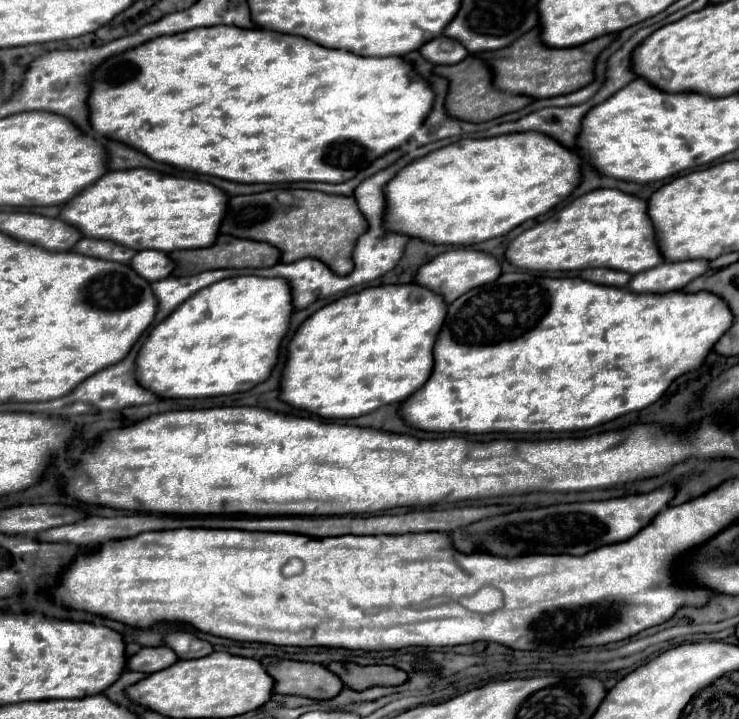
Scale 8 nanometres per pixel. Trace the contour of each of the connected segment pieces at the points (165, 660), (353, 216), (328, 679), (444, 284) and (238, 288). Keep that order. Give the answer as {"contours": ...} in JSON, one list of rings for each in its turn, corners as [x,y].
{"contours":[[[[143,647],[137,655],[133,655],[127,661],[127,669],[141,671],[141,673],[155,673],[167,669],[175,661],[179,661],[179,657],[169,647]]],[[[271,189],[255,195],[229,197],[219,231],[277,247],[281,251],[281,263],[313,257],[323,261],[333,273],[349,275],[353,271],[353,245],[359,235],[367,231],[367,221],[353,197],[325,195],[305,189]]],[[[273,659],[267,673],[275,679],[275,693],[301,695],[309,699],[333,699],[341,693],[343,683],[325,665]]],[[[453,249],[453,251],[447,251],[439,257],[431,259],[429,263],[421,265],[413,283],[431,289],[433,293],[441,295],[445,299],[445,303],[449,303],[449,301],[455,301],[457,297],[461,297],[461,293],[467,293],[469,289],[473,289],[477,285],[485,285],[485,281],[495,281],[499,275],[501,275],[501,267],[495,257],[481,253],[481,251],[473,251],[473,249]]],[[[255,275],[217,281],[197,291],[151,329],[135,359],[135,381],[163,399],[203,399],[249,391],[271,375],[271,369],[277,363],[279,343],[289,327],[291,311],[289,285],[283,281]]]]}

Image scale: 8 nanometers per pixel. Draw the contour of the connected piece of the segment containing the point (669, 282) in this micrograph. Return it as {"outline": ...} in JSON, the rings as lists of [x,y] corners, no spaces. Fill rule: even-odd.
{"outline":[[[663,261],[655,269],[637,273],[631,277],[627,289],[633,293],[669,293],[683,289],[689,281],[703,275],[707,271],[707,261],[681,261],[669,263]]]}

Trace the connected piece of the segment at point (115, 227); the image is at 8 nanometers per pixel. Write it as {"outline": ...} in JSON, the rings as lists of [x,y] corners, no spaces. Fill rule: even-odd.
{"outline":[[[153,169],[107,171],[67,201],[59,219],[89,239],[109,239],[135,251],[157,249],[171,253],[175,249],[213,245],[217,239],[217,221],[221,221],[221,209],[225,209],[225,197],[221,189],[199,179],[163,175]]]}

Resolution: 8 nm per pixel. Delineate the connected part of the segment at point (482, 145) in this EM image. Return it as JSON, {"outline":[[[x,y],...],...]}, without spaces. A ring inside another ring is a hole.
{"outline":[[[511,133],[511,135],[501,135],[501,137],[489,137],[489,139],[461,139],[457,143],[451,143],[447,147],[443,147],[443,149],[431,151],[429,155],[411,161],[405,169],[401,169],[385,185],[383,229],[393,231],[393,233],[401,233],[405,237],[423,239],[423,241],[427,241],[431,245],[475,245],[475,243],[483,243],[483,241],[507,235],[511,229],[515,229],[523,221],[535,219],[535,217],[551,211],[555,205],[563,203],[571,195],[571,191],[579,185],[579,181],[581,181],[581,175],[579,175],[579,157],[575,153],[571,153],[569,149],[561,149],[561,145],[557,145],[557,141],[549,141],[549,137],[545,137],[543,133]]]}

